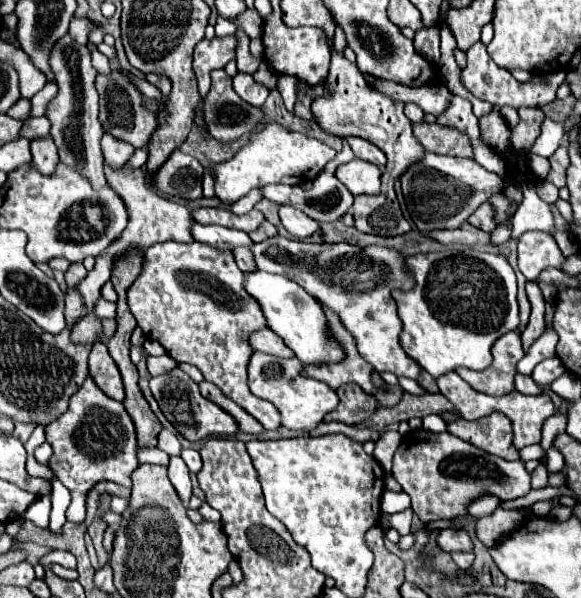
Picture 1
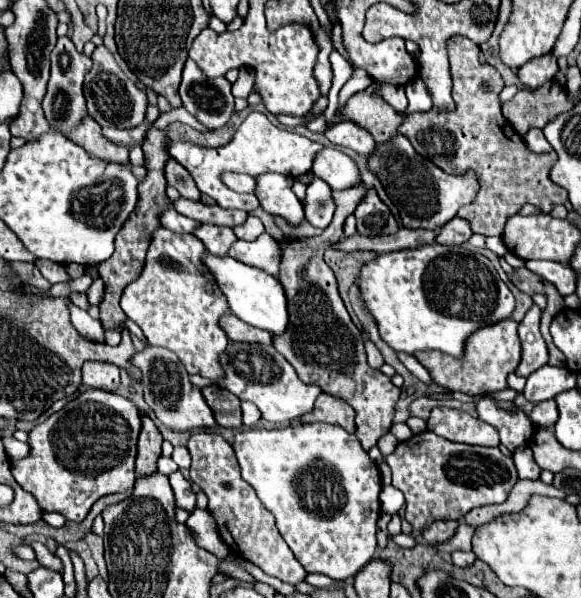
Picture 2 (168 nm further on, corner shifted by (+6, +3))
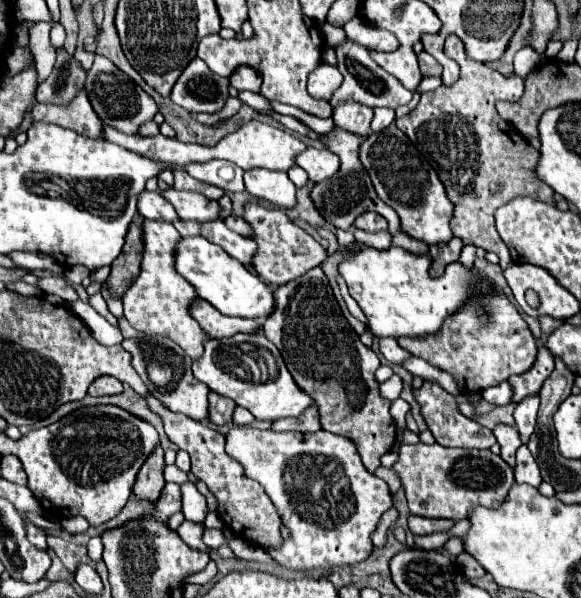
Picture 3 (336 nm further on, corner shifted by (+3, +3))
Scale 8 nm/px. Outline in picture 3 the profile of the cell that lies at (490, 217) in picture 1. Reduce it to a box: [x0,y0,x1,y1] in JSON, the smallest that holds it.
[429,237,463,273]

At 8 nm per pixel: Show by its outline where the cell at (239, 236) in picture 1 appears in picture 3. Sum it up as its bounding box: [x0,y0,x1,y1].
[137,191,179,223]

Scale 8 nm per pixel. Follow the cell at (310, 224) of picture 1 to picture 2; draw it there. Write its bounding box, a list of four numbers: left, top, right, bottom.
[254,173,304,225]

